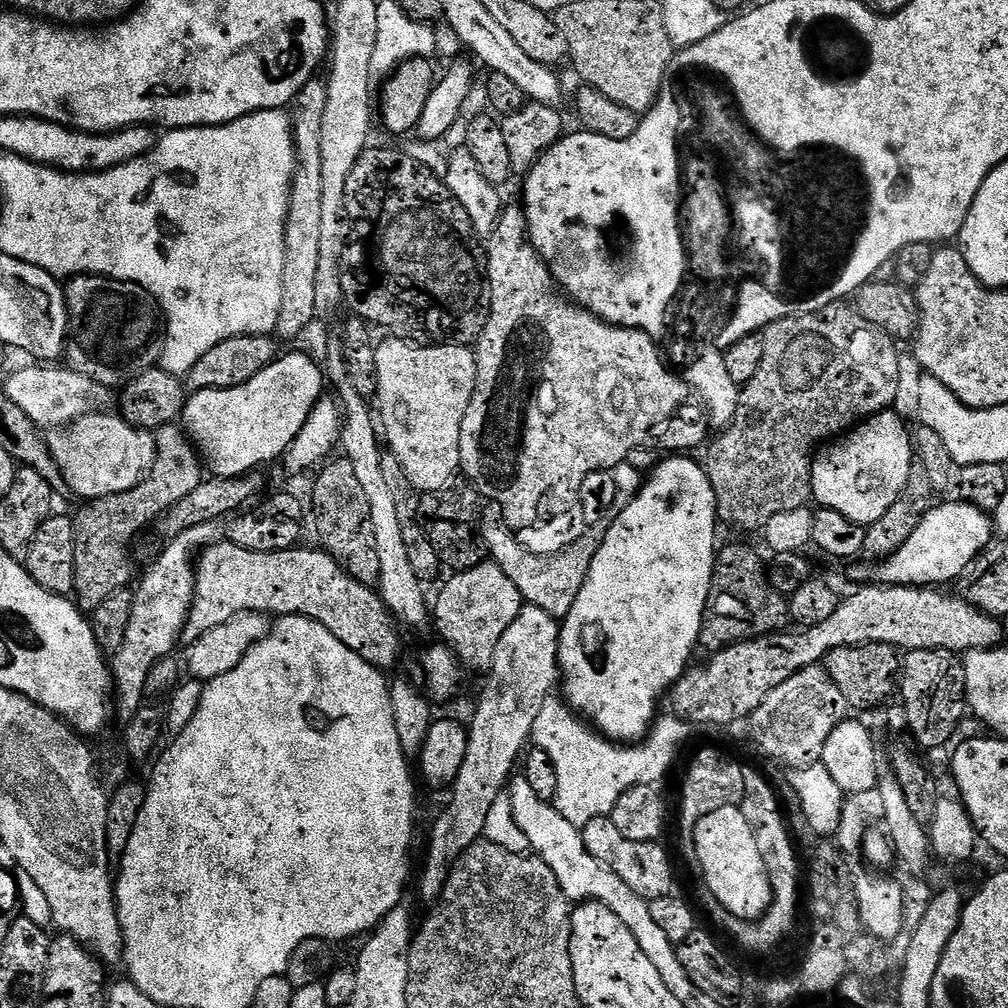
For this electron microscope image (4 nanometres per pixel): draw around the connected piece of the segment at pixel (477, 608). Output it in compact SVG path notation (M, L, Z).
M482 562L465 572L449 575L444 589L434 600L434 624L436 632L445 648L456 656L465 669L483 673L491 669L494 662L494 649L502 634L506 634L510 622L518 618L522 601L518 586L502 574L502 570L491 562Z

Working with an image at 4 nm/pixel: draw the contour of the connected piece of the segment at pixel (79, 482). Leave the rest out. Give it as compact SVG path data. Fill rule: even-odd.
M119 414L96 415L83 416L73 424L46 432L48 449L69 491L81 496L84 502L138 486L148 475L154 459L154 440L147 431L126 423Z

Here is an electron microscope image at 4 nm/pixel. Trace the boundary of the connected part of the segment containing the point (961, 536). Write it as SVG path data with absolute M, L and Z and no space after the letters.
M965 500L957 501L933 505L906 544L877 563L875 581L886 585L935 587L959 579L991 545L994 522L980 508Z

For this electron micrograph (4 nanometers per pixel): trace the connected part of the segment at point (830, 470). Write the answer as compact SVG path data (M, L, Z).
M889 410L868 417L847 434L829 443L812 461L812 500L821 508L846 514L850 522L858 522L865 526L878 522L878 518L882 518L902 494L914 467L912 436L908 433L908 428L909 425L897 412Z

